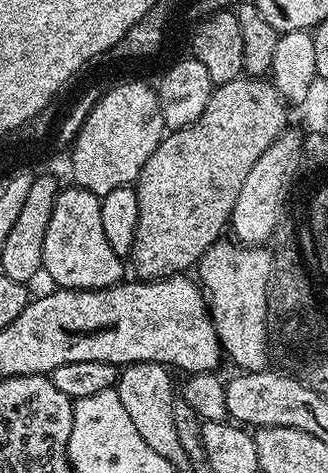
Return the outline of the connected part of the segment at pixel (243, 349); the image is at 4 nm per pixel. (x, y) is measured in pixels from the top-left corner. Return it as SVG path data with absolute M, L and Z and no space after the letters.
M221 238L212 249L200 259L198 265L199 283L208 295L212 321L220 339L225 357L237 364L237 369L245 372L258 372L270 364L270 341L268 339L268 287L272 281L272 254L264 246L241 246L228 238Z

